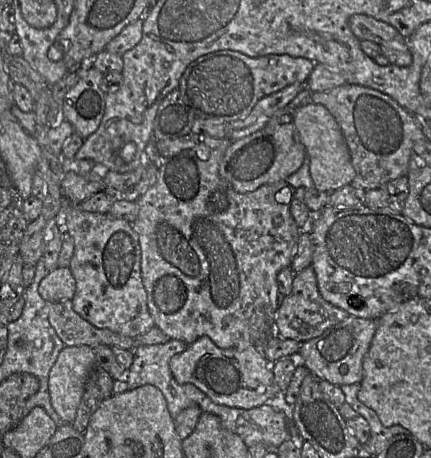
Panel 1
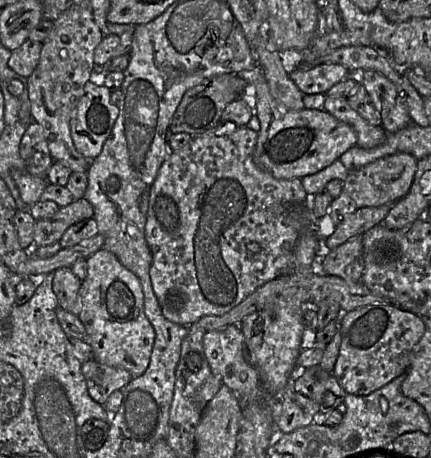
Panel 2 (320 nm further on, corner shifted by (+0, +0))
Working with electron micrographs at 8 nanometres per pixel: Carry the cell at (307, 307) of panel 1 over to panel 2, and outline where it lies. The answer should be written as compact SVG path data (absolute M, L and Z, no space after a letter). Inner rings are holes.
M362 235L331 250L322 263L322 269L327 275L360 282L364 271Z

